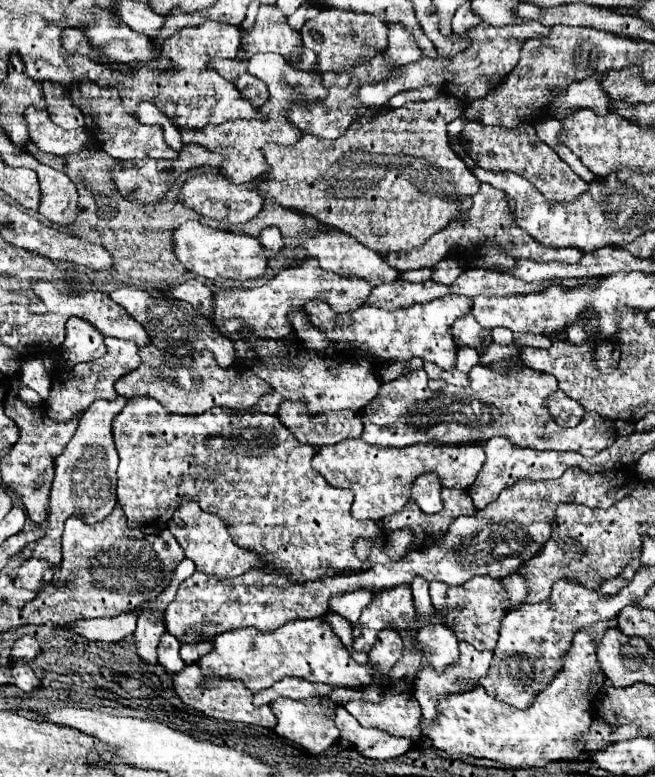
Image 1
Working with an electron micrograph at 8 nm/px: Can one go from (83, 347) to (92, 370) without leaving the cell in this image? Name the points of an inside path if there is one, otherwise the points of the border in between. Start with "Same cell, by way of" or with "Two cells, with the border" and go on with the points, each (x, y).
Two cells, with the border (57, 371), (71, 370), (77, 363), (94, 361), (100, 359), (101, 357), (104, 357), (106, 353), (104, 336)

